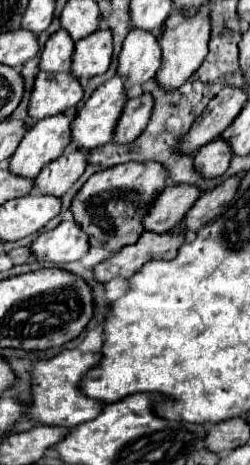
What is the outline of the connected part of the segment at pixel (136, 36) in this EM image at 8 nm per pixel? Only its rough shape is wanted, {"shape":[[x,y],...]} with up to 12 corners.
{"shape":[[130,30],[118,56],[126,88],[142,86],[160,66],[154,34]]}

